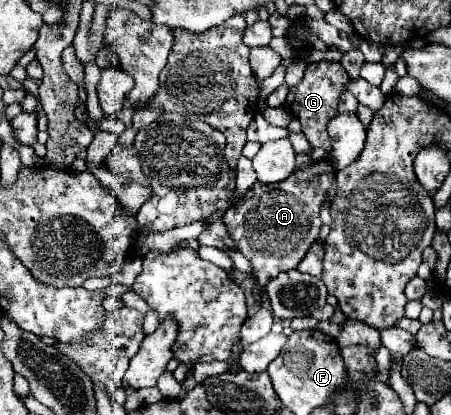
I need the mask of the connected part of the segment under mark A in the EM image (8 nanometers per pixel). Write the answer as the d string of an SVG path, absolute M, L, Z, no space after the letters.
M319 160L307 168L297 168L287 180L279 184L273 184L269 188L261 184L259 192L247 192L233 208L225 212L223 222L227 224L229 236L237 242L241 254L251 260L253 276L257 278L257 298L271 278L275 278L279 272L297 268L309 246L317 240L321 228L319 210L333 182L335 168L331 160Z

